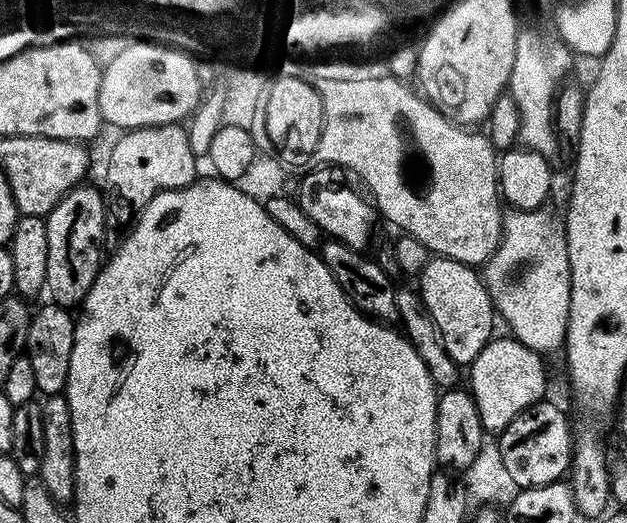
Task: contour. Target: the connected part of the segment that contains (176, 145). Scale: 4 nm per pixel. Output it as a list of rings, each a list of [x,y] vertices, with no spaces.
[[[175,123],[128,129],[121,135],[124,136],[113,145],[108,155],[102,194],[107,214],[128,225],[158,193],[173,191],[194,182],[197,178],[196,156],[190,151],[187,130]]]

